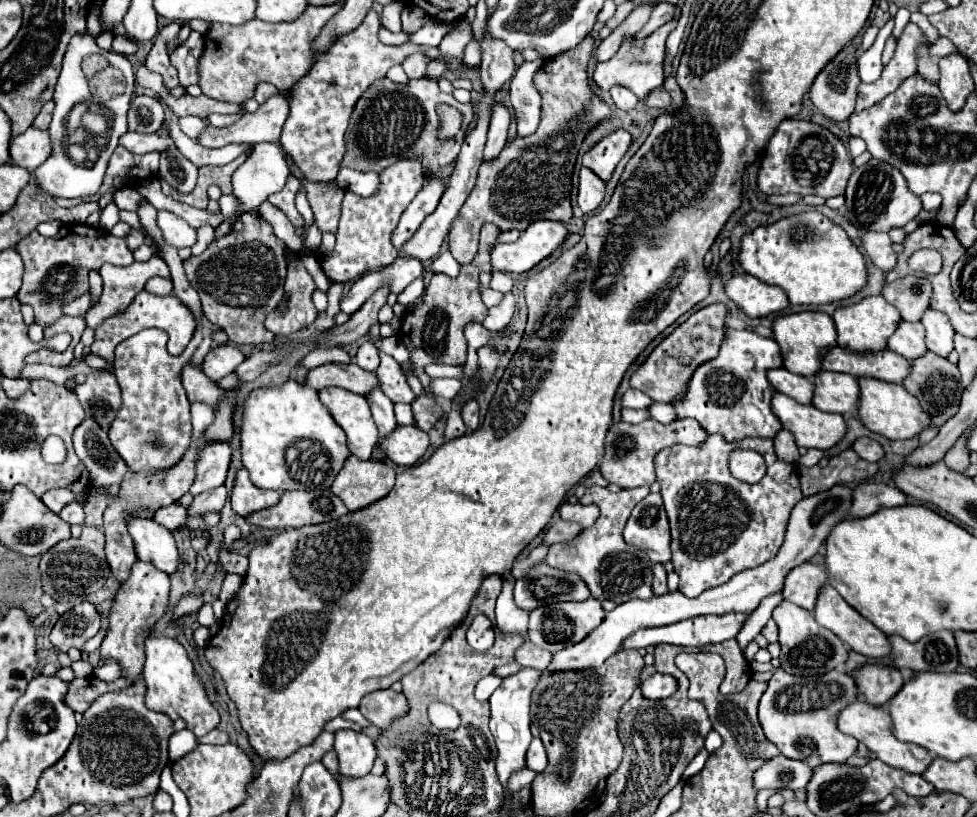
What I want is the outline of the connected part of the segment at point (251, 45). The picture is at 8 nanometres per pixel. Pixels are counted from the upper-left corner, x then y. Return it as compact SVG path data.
M343 2L327 6L309 5L307 16L295 24L269 24L257 18L241 26L213 24L211 32L207 34L207 46L199 70L199 86L203 94L215 100L241 104L253 96L253 90L259 82L269 82L277 88L291 88L313 66L315 56L311 52L311 42L341 6Z

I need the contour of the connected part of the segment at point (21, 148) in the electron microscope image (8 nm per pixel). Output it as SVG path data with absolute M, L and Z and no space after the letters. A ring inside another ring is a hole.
M31 126L27 132L11 140L11 162L29 172L33 172L39 164L43 164L43 160L47 160L51 152L53 148L51 148L49 132L39 130L35 126Z

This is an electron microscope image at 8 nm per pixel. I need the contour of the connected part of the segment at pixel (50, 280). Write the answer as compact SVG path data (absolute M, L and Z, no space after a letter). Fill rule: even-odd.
M65 224L61 228L61 232L53 238L45 238L37 230L33 230L25 238L19 240L17 250L19 250L23 264L25 264L23 286L21 286L19 296L17 296L19 302L29 302L33 306L35 320L41 326L49 324L45 328L45 338L51 338L59 332L69 332L73 336L73 342L69 344L69 348L65 352L55 354L51 350L39 350L39 352L29 354L25 358L25 362L27 364L45 363L67 368L73 362L73 348L77 346L77 342L85 330L85 318L83 316L63 316L61 306L87 292L87 274L91 270L99 272L99 268L105 262L113 262L113 264L121 262L121 266L129 266L129 264L133 264L133 254L127 248L127 242L123 238L115 238L115 236L105 234L103 230L91 228L87 224Z

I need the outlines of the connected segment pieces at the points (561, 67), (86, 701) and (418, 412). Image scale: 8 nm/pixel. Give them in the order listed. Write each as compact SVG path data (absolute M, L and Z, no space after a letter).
M587 36L571 52L549 58L533 82L541 94L541 122L535 134L515 136L507 140L503 152L491 164L481 164L477 184L459 210L449 230L451 254L459 264L469 264L479 248L479 230L487 220L497 220L497 228L523 232L535 220L569 222L571 210L571 178L579 148L591 130L613 116L613 110L589 86L587 64L593 56L595 38Z
M87 676L87 678L75 678L73 682L69 682L69 692L67 692L67 706L75 712L85 712L93 700L105 692L113 692L115 688L127 688L131 686L129 678L119 678L115 682L103 682L95 676Z
M427 394L419 396L411 406L413 406L413 414L415 414L415 424L423 432L429 432L445 414L441 402L437 402L435 398L431 398Z

